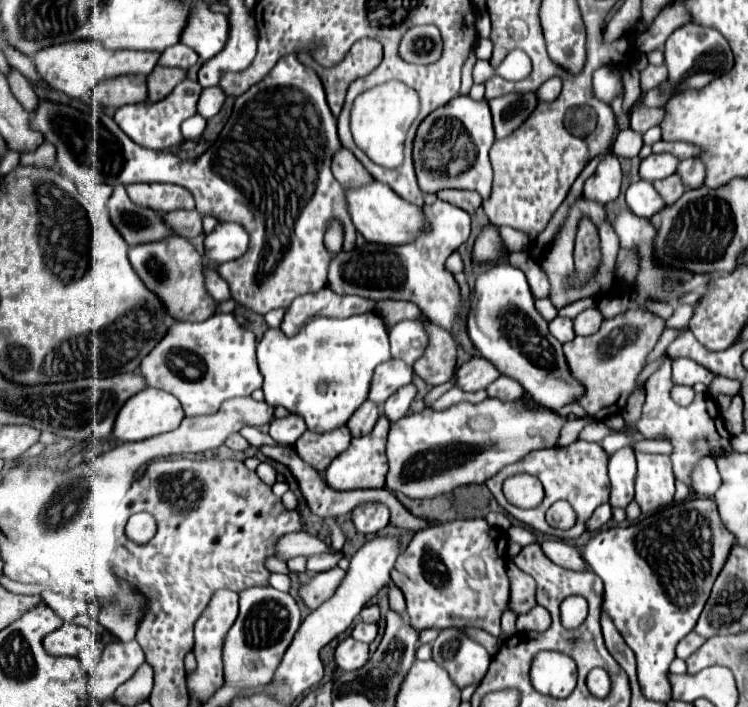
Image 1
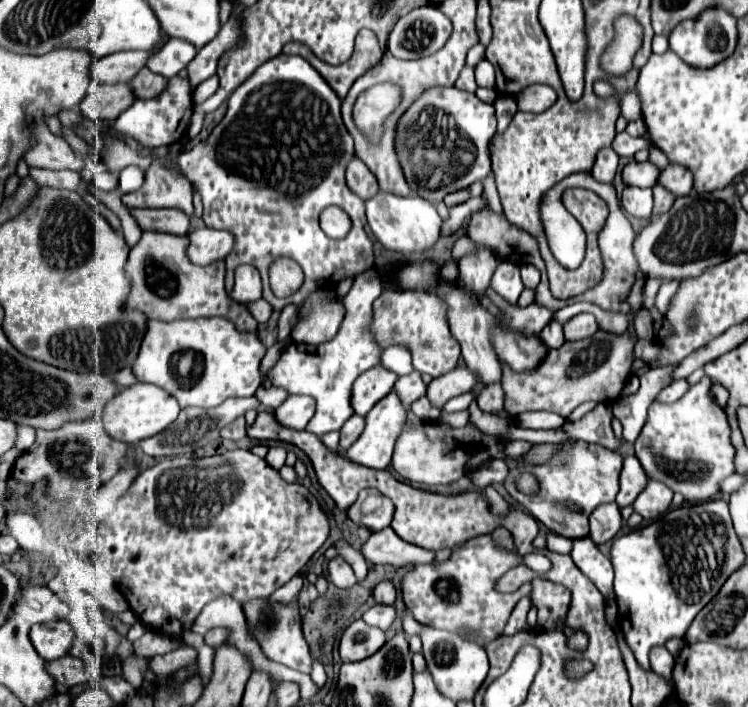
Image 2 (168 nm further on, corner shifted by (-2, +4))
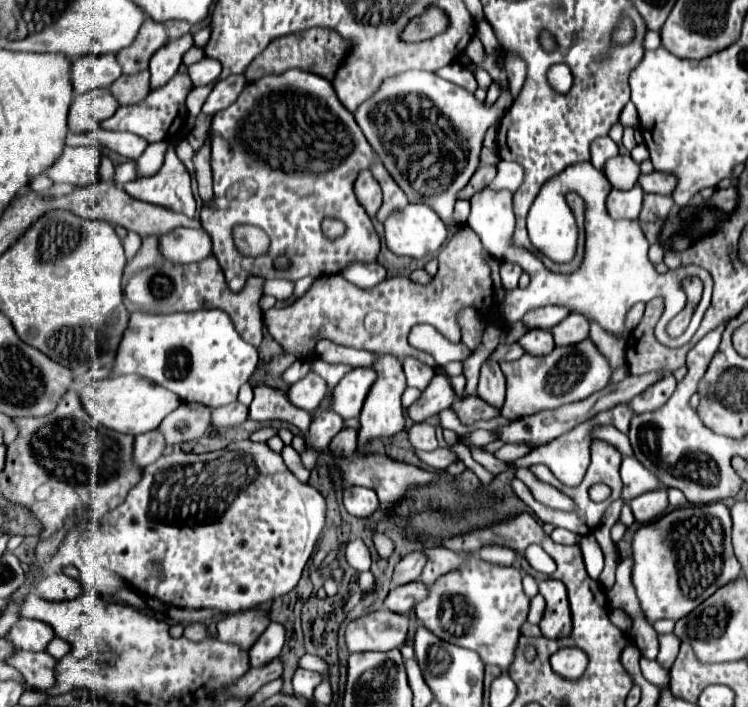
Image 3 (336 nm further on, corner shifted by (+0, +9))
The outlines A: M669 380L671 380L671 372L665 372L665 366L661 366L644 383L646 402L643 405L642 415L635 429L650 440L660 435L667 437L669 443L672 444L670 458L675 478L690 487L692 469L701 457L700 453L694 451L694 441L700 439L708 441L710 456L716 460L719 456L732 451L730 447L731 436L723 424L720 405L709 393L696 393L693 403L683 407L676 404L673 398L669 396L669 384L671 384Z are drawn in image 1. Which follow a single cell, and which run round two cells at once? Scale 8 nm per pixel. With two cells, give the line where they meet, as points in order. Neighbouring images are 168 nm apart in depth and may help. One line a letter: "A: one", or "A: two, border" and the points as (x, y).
A: one

